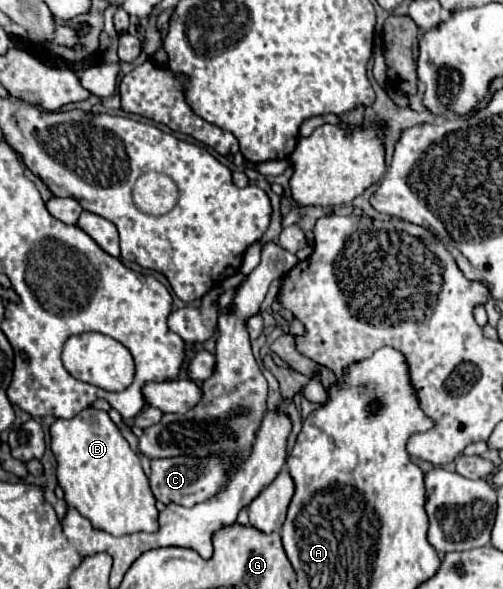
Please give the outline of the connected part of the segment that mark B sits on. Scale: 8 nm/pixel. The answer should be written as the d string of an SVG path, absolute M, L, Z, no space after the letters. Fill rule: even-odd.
M83 409L73 419L57 419L51 429L51 449L57 457L57 483L65 491L65 501L69 507L77 509L83 517L87 517L95 527L105 529L111 535L129 535L129 533L155 533L159 529L159 511L155 507L157 499L149 487L149 479L141 469L139 457L131 451L129 443L121 437L117 425L109 419L105 411Z

